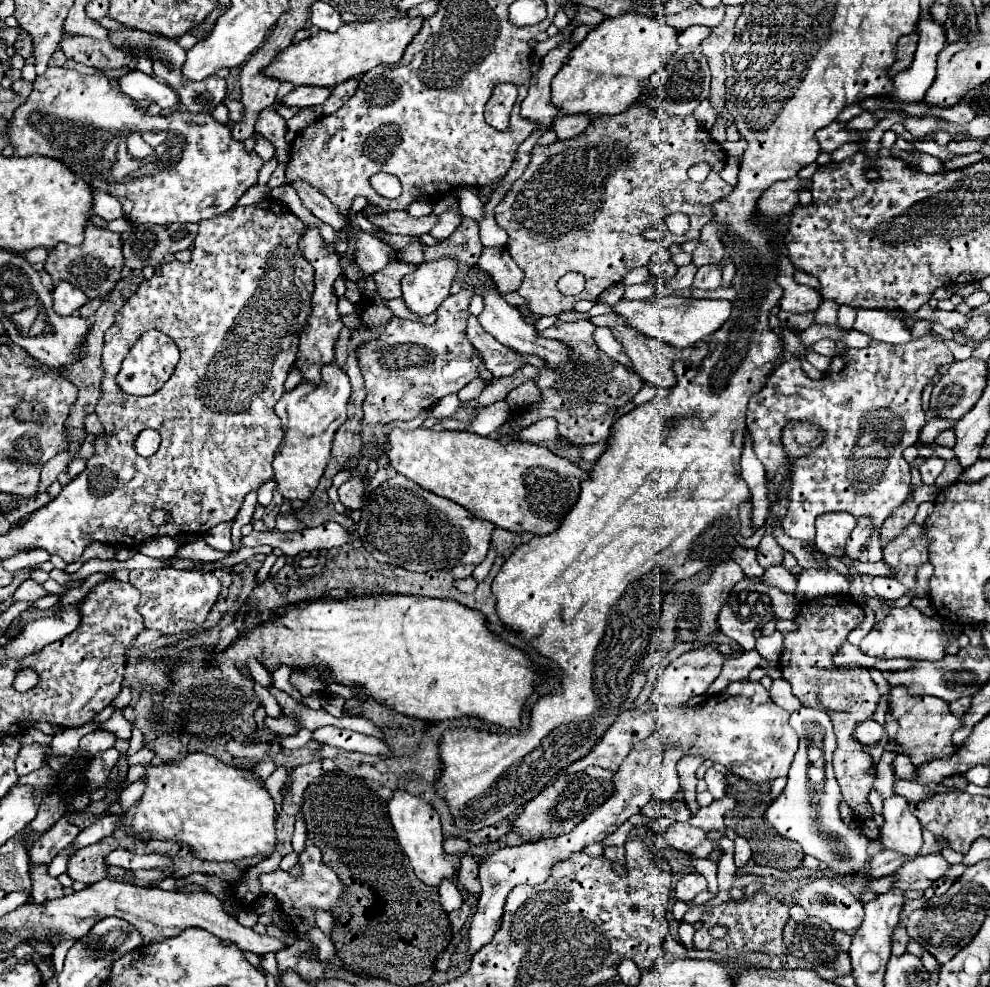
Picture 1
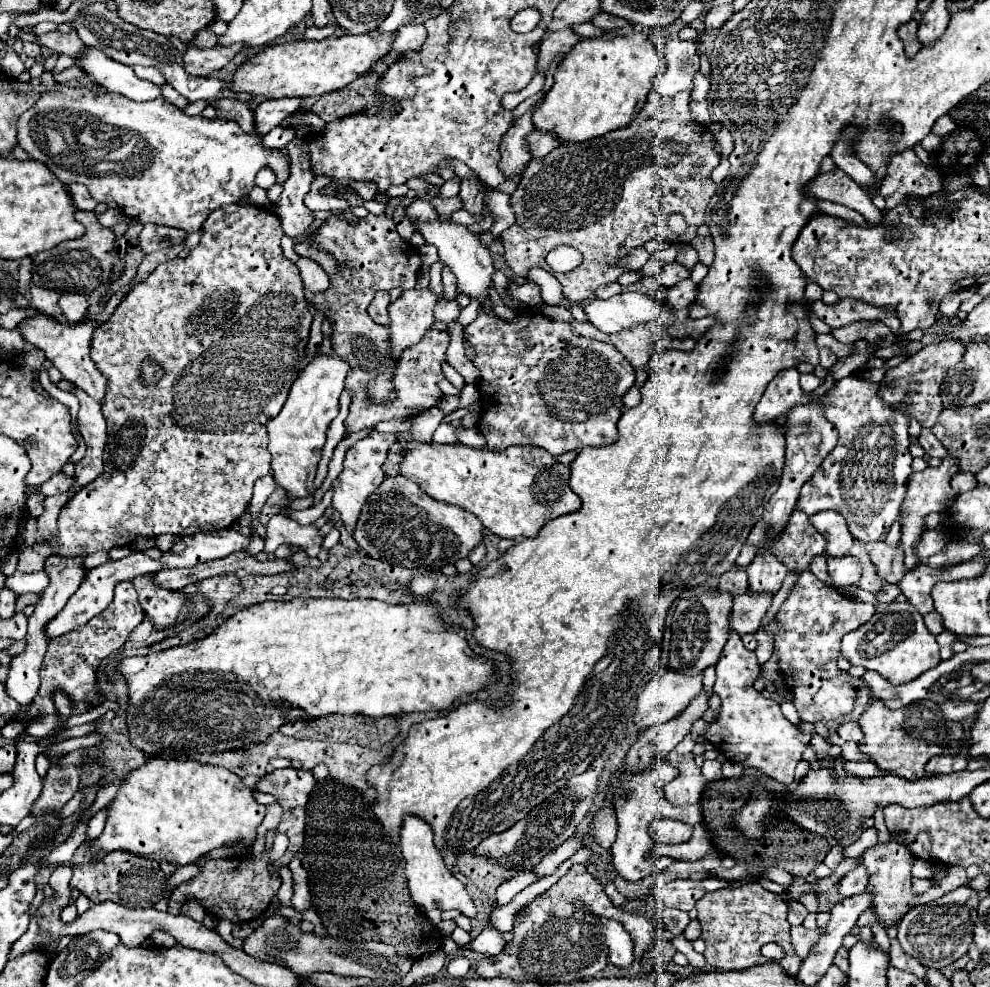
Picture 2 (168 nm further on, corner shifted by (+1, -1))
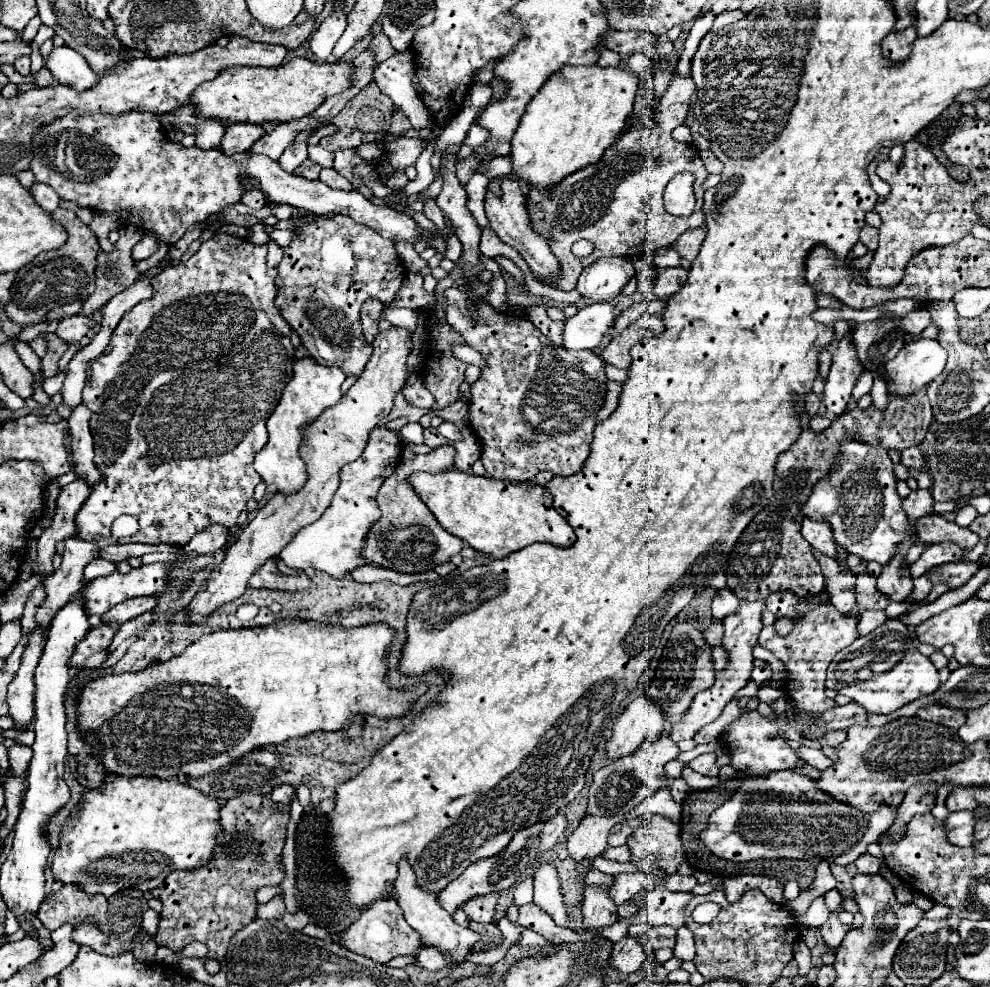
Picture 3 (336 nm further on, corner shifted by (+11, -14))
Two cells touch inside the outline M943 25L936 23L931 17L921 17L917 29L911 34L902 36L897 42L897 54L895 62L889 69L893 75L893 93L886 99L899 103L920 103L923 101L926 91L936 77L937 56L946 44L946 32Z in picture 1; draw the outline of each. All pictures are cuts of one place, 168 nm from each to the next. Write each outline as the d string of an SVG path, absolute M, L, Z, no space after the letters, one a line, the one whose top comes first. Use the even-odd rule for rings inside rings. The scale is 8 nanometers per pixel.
M921 17L917 24L918 43L916 53L907 70L893 77L893 93L886 99L899 103L920 103L936 77L937 56L946 44L943 25L931 17Z
M917 30L912 31L911 34L902 36L897 42L897 54L895 62L889 69L891 75L900 73L900 71L907 70L907 67L912 64L914 53L916 53L918 43Z

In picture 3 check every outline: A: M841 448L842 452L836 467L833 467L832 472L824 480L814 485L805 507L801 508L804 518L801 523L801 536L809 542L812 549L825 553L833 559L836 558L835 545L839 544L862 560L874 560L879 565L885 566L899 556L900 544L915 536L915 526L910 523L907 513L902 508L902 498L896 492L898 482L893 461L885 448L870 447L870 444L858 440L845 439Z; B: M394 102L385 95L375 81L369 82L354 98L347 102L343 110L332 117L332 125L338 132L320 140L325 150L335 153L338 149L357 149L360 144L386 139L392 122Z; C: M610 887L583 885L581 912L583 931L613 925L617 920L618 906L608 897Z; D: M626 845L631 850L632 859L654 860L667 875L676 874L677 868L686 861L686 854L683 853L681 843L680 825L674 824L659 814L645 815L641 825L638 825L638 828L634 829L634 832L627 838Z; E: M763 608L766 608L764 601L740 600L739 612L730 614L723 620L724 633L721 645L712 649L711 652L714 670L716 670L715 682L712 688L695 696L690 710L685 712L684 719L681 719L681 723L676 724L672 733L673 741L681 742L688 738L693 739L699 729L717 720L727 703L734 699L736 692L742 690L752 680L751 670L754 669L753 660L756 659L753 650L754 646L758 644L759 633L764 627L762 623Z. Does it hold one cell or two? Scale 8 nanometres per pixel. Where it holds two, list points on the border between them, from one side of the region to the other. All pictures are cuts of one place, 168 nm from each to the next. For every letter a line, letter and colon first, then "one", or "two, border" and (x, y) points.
A: two, border (803, 517), (824, 520), (831, 528), (833, 540), (836, 543)
B: one
C: one
D: one
E: two, border (721, 645), (720, 647), (726, 653), (727, 664), (722, 669), (716, 671)

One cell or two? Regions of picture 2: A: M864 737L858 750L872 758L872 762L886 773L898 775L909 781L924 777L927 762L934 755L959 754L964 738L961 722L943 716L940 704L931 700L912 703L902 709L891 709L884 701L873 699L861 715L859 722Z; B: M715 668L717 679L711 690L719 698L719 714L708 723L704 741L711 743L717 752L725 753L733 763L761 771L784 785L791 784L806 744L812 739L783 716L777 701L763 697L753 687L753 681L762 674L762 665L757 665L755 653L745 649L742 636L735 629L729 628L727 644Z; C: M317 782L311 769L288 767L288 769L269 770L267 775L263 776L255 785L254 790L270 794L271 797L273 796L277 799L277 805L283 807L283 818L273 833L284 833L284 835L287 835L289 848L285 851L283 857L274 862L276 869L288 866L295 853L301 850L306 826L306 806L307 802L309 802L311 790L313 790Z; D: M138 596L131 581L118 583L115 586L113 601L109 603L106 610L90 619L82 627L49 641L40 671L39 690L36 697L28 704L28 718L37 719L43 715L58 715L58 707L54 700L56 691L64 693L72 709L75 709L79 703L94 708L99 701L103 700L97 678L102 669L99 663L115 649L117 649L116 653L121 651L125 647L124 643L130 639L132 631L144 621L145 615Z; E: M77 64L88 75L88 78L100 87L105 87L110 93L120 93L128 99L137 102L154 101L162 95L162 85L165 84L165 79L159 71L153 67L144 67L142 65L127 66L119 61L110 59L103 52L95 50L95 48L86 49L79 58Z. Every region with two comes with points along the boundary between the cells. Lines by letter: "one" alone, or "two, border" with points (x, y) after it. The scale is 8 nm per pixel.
A: one
B: one
C: one
D: one
E: two, border (133, 67), (133, 71), (140, 78), (146, 78), (160, 86)

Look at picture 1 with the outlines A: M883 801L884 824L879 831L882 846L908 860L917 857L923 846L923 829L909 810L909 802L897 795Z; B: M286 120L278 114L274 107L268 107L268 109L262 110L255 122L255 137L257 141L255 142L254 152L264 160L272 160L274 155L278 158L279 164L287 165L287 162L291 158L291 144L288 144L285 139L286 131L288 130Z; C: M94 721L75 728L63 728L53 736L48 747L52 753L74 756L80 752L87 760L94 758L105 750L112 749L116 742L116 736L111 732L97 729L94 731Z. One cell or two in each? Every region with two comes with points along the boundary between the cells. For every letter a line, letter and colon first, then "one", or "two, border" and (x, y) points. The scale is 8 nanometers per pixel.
A: one
B: two, border (255, 135), (262, 135), (271, 144), (275, 154)
C: two, border (94, 731), (87, 733), (78, 742), (79, 751)

